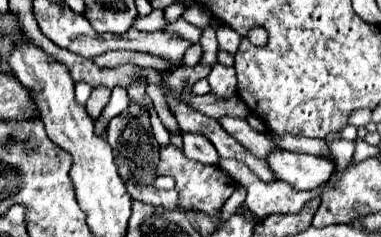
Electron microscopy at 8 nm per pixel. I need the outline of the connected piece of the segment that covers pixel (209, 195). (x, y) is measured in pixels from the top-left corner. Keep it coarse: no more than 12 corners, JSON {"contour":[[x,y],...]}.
{"contour":[[160,148],[158,174],[176,180],[180,206],[220,212],[236,184],[218,166]]}

